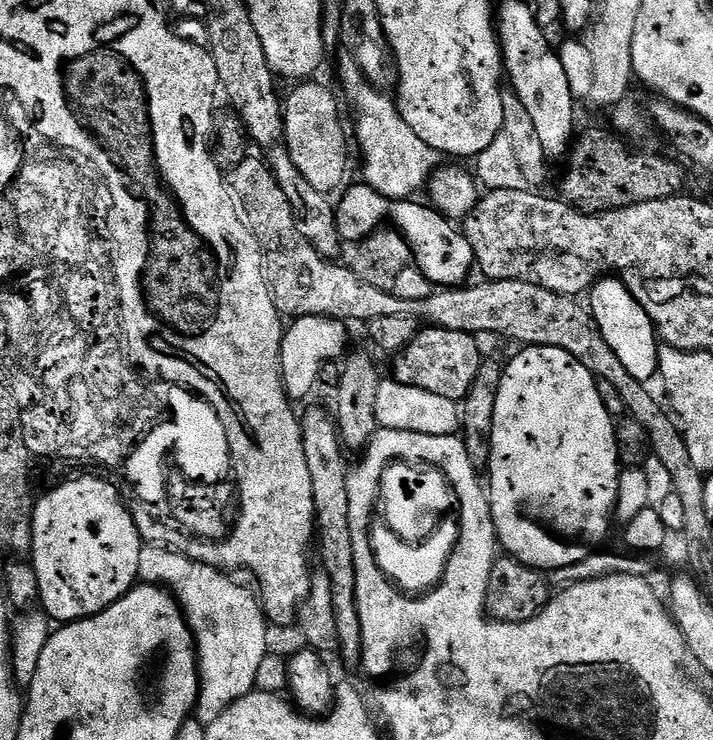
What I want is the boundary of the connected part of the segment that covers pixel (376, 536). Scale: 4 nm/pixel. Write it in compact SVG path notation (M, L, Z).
M392 526L369 527L368 537L370 546L374 550L373 563L380 571L381 580L389 583L396 595L407 597L426 598L427 595L436 595L446 566L448 556L456 545L456 536L448 536L447 527L436 528L436 534L432 534L424 542L412 542L412 538L402 538L395 527Z

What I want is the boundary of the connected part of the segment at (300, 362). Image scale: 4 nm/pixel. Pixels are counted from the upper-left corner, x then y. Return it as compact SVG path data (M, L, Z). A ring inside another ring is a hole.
M298 316L285 327L280 351L280 369L289 400L299 402L306 399L312 391L317 390L319 374L325 361L343 357L349 351L348 328L345 321L327 316Z

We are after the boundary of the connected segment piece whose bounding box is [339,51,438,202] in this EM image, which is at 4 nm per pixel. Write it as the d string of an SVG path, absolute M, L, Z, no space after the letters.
M341 51L339 55L340 55L340 84L342 87L344 87L344 96L345 96L345 97L343 96L343 99L346 101L346 104L347 104L346 99L348 99L348 104L350 107L352 107L353 114L356 115L356 136L354 132L354 140L355 143L356 140L358 143L360 143L360 152L362 155L364 155L363 179L367 182L368 185L370 185L370 187L372 187L373 190L376 191L377 194L379 194L380 196L385 196L387 200L395 202L398 200L406 200L415 197L417 195L415 192L418 191L419 188L421 191L421 189L423 189L425 185L428 184L429 180L432 177L432 173L435 172L435 170L437 169L438 161L436 160L438 160L438 153L435 152L434 149L431 148L430 146L426 146L426 142L422 142L422 138L418 138L418 134L414 134L414 130L410 130L410 126L406 126L406 122L402 118L402 114L400 113L397 101L393 99L393 97L391 100L390 97L384 96L388 94L385 94L379 88L375 88L375 86L373 86L371 82L367 80L366 77L364 77L364 75L362 74L362 70L358 66L358 62L354 62L354 58L352 57L352 55L350 55L349 52Z

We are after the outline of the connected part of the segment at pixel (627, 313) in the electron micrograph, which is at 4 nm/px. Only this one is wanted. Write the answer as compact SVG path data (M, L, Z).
M601 278L590 289L590 311L598 322L598 330L602 330L602 338L610 345L610 350L618 354L622 366L630 373L630 378L638 378L645 382L655 381L660 367L661 345L658 343L656 327L652 319L642 310L642 306L634 298L634 294L618 278Z

